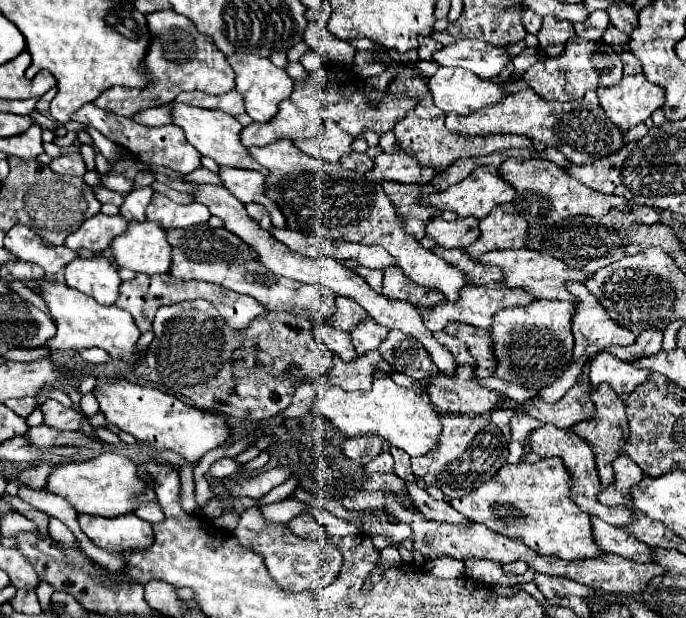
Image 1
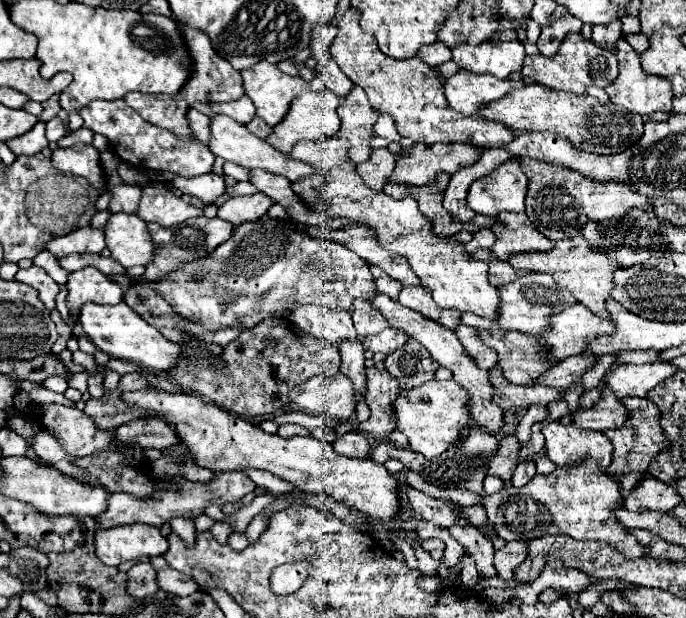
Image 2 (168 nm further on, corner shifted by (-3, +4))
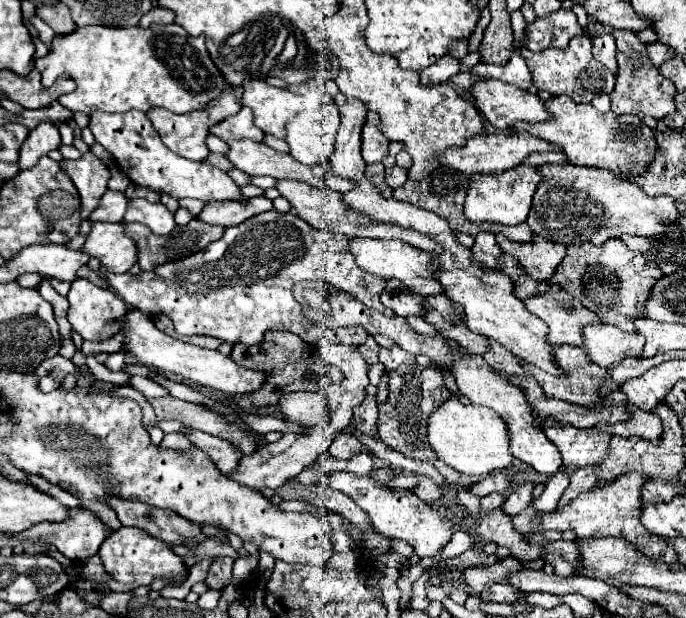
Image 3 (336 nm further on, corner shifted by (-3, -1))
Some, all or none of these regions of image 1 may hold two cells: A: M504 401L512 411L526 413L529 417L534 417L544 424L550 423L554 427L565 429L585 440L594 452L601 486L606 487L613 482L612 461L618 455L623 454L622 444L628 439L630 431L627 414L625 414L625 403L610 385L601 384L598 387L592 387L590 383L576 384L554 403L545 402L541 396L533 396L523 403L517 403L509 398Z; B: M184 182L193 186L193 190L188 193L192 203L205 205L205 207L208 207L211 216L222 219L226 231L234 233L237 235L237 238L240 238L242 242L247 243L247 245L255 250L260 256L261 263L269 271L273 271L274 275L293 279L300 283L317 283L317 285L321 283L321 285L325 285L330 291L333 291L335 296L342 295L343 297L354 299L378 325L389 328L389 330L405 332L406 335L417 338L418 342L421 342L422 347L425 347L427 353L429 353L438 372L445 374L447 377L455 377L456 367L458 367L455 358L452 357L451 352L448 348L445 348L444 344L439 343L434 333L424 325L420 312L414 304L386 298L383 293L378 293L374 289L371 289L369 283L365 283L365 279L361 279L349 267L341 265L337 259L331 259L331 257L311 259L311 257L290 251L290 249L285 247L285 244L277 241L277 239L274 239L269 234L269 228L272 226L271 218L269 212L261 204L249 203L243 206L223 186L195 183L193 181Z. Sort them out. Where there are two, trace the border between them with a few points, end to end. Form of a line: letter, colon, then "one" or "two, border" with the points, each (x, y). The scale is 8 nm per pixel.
A: two, border (592, 387), (588, 397), (593, 405), (593, 415), (572, 424), (566, 430)
B: two, border (244, 205), (246, 212), (259, 225), (268, 230)

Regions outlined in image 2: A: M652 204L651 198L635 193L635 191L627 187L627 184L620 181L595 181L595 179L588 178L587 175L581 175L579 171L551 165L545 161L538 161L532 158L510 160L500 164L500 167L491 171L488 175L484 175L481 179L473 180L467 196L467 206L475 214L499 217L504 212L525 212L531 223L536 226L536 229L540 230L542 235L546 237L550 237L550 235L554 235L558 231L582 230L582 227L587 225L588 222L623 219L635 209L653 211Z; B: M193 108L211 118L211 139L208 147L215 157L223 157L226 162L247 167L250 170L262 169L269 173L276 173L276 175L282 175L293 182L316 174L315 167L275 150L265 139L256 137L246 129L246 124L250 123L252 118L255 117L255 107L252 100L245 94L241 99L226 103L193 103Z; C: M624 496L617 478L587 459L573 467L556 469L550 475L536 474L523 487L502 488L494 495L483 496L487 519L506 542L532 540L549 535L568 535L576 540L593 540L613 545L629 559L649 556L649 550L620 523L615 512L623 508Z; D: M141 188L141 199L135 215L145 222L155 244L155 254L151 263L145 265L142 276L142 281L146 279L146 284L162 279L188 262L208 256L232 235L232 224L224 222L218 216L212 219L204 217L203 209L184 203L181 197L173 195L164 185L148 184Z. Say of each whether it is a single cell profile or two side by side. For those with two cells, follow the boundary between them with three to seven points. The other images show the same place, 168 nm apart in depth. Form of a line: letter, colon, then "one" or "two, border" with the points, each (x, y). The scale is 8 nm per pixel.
A: two, border (519, 160), (519, 167), (528, 180), (528, 188), (524, 197), (525, 211)
B: two, border (211, 118), (216, 114), (224, 114), (245, 126)
C: one
D: two, border (203, 216), (187, 218), (170, 226), (161, 226), (150, 221), (145, 223)

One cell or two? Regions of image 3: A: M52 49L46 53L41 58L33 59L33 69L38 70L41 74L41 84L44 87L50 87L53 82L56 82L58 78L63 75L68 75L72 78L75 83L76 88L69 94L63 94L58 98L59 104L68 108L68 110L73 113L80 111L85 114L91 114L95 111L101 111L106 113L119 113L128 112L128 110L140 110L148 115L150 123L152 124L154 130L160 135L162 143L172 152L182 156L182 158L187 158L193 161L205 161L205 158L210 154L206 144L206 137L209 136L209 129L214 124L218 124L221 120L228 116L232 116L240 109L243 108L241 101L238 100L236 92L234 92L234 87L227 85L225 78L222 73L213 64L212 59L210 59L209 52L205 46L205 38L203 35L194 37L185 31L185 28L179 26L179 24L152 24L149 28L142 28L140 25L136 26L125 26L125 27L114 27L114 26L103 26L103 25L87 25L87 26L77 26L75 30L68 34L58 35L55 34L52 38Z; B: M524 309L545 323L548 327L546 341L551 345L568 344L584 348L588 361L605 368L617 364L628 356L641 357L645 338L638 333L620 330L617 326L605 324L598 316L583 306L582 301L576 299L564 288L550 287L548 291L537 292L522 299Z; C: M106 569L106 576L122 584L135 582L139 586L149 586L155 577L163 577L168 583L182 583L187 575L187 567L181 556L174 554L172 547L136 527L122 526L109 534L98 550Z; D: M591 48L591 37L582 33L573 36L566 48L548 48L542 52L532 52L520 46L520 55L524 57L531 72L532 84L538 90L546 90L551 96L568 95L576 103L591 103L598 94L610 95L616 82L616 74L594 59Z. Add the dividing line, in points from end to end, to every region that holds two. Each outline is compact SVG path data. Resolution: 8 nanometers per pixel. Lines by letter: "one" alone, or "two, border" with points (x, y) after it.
A: two, border (227, 86), (200, 109), (175, 113), (164, 107), (153, 106), (145, 113)
B: two, border (600, 321), (586, 323), (580, 329), (581, 346)
C: one
D: one

